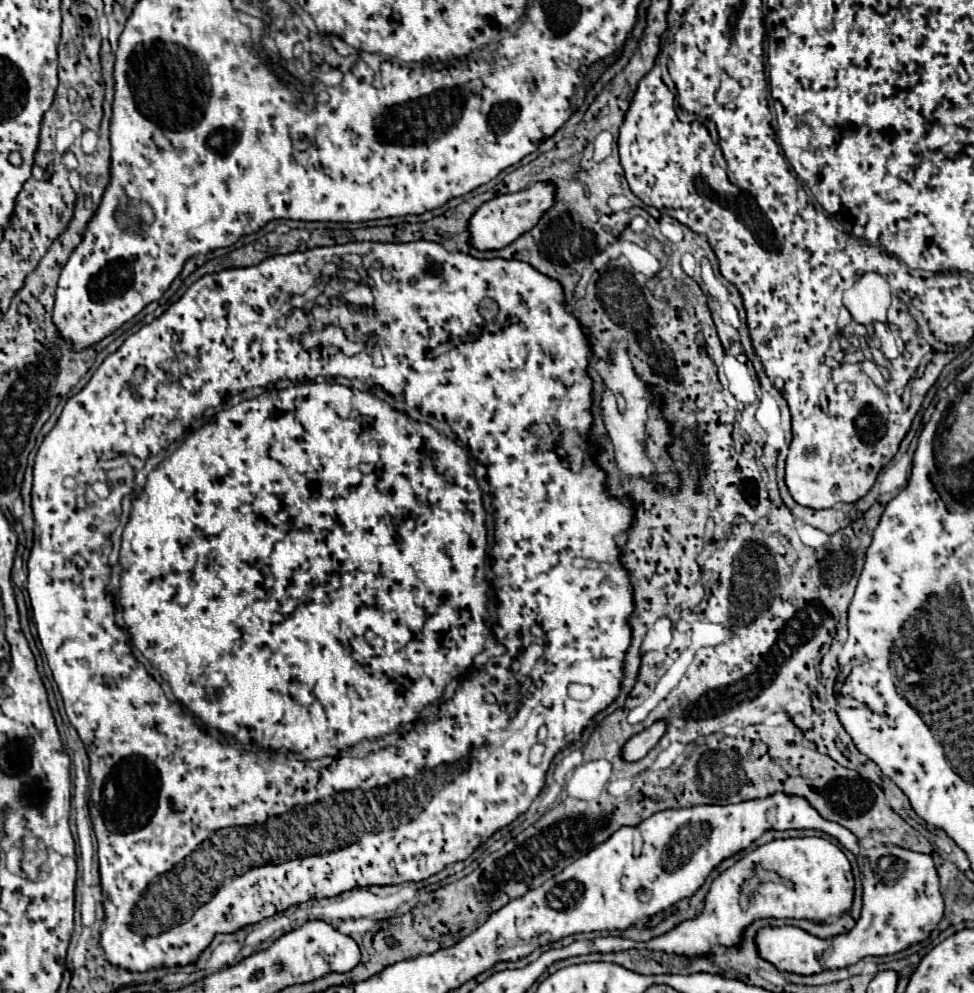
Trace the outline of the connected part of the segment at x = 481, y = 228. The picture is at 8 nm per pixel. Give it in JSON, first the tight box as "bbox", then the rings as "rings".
{"bbox":[467,183,553,251],"rings":[[[545,183],[529,185],[525,191],[519,191],[519,193],[499,195],[483,203],[469,219],[469,225],[467,225],[469,245],[479,251],[503,249],[509,243],[513,243],[521,233],[529,231],[541,219],[541,213],[549,209],[549,205],[553,205],[553,185],[545,185]]]}

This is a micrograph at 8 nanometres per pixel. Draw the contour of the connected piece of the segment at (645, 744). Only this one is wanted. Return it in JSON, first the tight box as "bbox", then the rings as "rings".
{"bbox":[621,723,665,763],"rings":[[[653,723],[653,725],[647,727],[645,731],[633,735],[633,737],[623,745],[621,757],[623,757],[625,761],[629,761],[629,763],[643,759],[643,757],[649,753],[649,749],[653,749],[653,747],[657,745],[657,741],[659,741],[659,737],[661,737],[663,733],[665,733],[665,725]]]}

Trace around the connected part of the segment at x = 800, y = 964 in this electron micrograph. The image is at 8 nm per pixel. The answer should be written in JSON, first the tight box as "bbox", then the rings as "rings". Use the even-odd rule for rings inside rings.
{"bbox":[755,845,943,975],"rings":[[[881,845],[875,849],[863,849],[861,883],[863,883],[863,909],[853,931],[831,937],[831,939],[817,939],[797,927],[761,927],[755,935],[759,957],[773,963],[779,971],[797,973],[797,975],[815,975],[827,969],[843,969],[843,967],[855,965],[859,959],[867,955],[899,953],[913,943],[925,941],[943,918],[943,897],[939,875],[937,875],[933,857],[925,853],[915,853],[897,845]]]}

